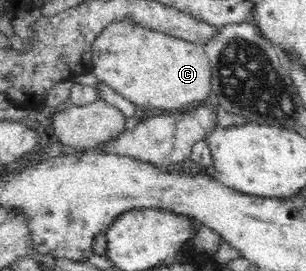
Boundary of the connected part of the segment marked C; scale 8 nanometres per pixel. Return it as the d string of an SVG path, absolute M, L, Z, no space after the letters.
M131 20L111 22L93 41L92 72L136 106L165 109L203 102L212 86L212 70L203 45L142 28Z

